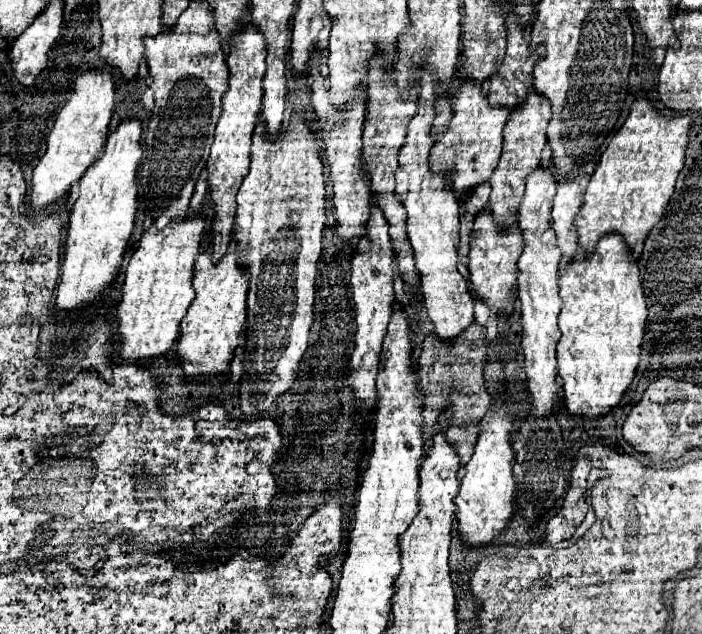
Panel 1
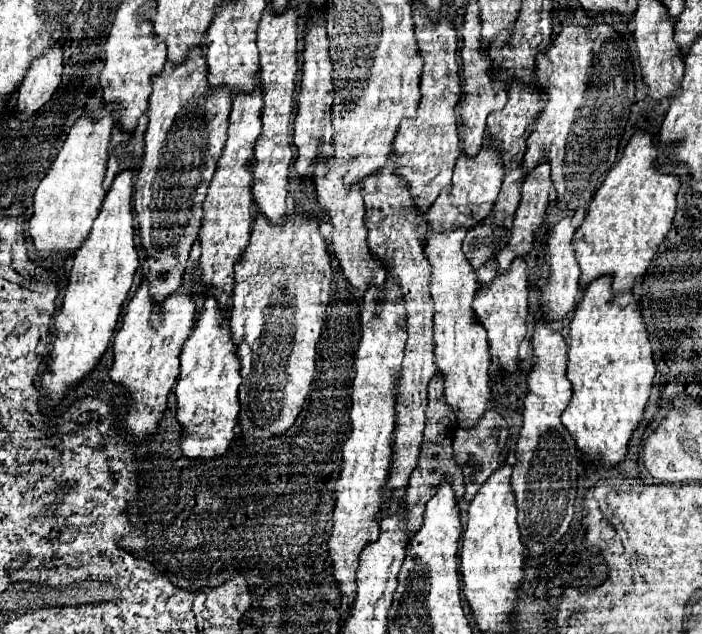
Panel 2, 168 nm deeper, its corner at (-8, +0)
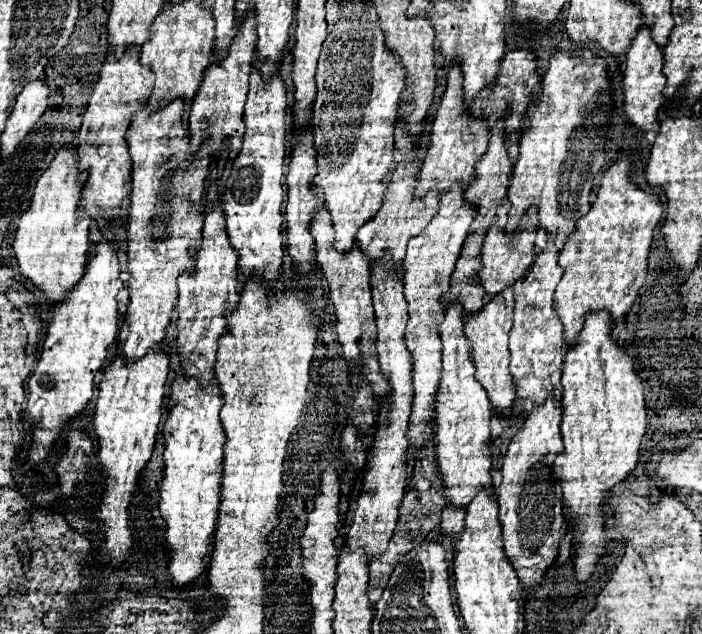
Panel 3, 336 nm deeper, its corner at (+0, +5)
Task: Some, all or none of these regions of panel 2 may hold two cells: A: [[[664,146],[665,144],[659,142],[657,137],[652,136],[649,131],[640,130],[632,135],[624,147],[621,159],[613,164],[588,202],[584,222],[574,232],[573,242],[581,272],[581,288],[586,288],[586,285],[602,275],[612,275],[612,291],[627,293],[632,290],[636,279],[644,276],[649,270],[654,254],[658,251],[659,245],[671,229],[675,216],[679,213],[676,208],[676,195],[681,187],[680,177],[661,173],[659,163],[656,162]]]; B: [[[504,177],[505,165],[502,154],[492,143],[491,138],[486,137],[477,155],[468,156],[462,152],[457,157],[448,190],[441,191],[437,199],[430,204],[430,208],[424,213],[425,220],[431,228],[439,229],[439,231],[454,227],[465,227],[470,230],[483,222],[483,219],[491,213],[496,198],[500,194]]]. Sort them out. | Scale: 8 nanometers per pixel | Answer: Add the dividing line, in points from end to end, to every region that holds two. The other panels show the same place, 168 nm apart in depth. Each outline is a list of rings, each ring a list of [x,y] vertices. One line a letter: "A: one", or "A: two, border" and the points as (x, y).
A: one
B: one

